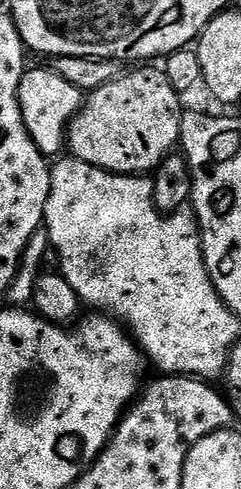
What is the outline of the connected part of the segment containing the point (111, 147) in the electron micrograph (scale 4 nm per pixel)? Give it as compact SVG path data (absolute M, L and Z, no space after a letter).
M148 64L143 68L129 69L110 84L102 84L102 88L91 91L83 99L80 110L68 125L66 150L71 157L82 160L94 168L108 170L111 174L144 176L155 171L160 161L177 149L180 141L182 98L172 87L170 80L166 80L163 69L156 67L155 70L152 66L155 65Z

